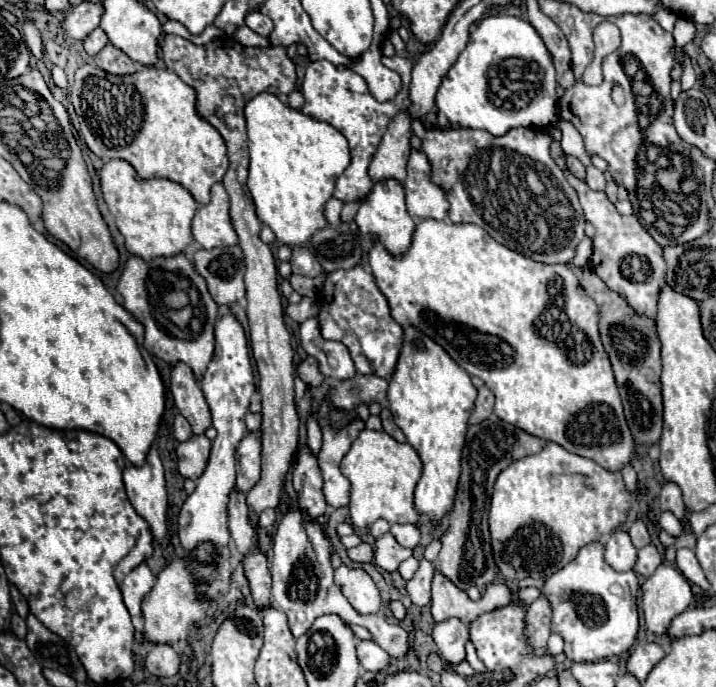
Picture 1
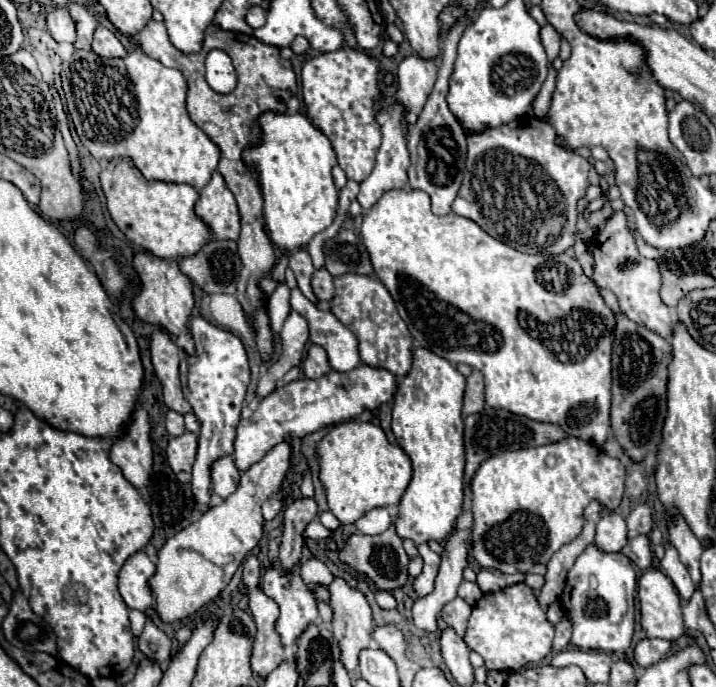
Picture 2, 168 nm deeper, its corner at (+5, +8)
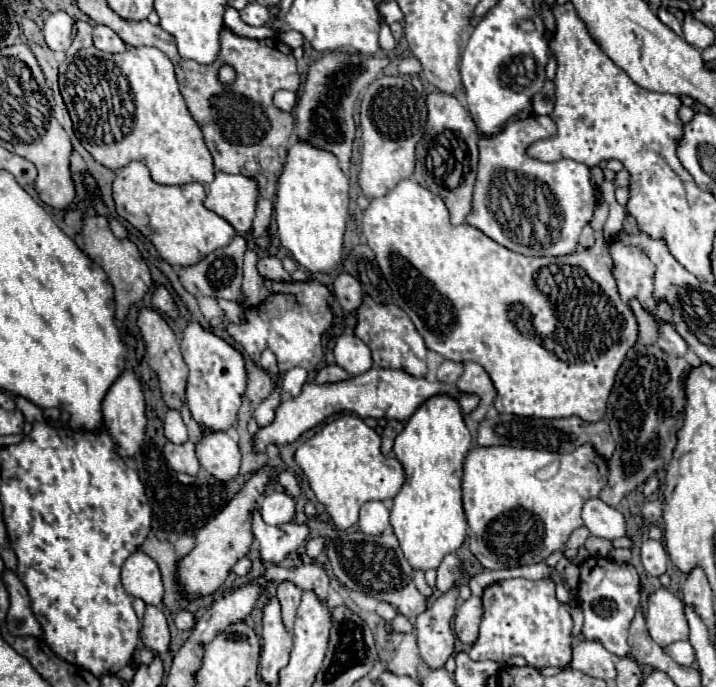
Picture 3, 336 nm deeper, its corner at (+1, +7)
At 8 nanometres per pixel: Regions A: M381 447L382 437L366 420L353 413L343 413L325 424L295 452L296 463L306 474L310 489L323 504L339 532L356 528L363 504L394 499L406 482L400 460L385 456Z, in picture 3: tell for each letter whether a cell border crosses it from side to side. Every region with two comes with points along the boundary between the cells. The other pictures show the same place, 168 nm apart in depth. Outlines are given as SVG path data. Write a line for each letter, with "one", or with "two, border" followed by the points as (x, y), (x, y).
A: one

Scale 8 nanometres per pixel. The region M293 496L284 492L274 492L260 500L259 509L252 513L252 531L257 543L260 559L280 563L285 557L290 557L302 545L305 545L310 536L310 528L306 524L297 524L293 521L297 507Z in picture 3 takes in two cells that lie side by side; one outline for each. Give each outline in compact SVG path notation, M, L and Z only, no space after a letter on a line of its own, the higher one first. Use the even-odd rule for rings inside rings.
M274 492L264 496L259 503L261 518L265 524L271 526L281 526L293 521L297 507L297 501L293 496L284 492Z
M259 509L252 513L251 526L260 559L273 563L280 563L285 557L292 556L300 546L305 545L310 536L310 528L306 524L294 521L281 526L265 524Z

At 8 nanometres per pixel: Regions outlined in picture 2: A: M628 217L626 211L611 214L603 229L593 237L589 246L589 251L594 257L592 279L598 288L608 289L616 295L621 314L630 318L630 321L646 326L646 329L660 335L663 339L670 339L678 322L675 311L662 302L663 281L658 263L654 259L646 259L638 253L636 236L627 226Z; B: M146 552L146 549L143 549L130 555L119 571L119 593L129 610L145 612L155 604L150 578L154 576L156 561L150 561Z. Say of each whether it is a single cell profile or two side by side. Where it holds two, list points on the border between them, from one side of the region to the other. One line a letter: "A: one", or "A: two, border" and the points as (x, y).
A: one
B: one

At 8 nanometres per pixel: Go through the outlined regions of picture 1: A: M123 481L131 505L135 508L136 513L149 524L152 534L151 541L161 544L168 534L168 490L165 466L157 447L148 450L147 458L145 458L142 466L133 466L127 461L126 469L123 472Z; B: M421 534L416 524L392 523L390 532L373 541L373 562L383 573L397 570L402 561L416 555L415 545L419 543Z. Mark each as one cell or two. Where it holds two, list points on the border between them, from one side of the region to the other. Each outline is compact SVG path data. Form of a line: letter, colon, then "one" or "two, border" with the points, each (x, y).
A: one
B: two, border (390, 532), (400, 544), (414, 550)

